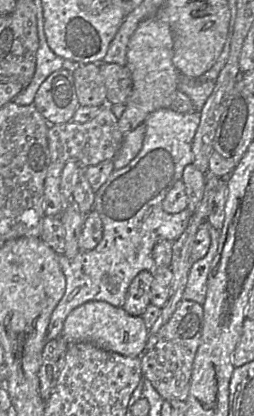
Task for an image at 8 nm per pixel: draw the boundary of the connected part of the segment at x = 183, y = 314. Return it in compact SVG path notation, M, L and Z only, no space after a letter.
M181 300L168 322L157 333L152 349L146 349L142 354L142 376L150 381L164 400L187 400L193 362L201 341L203 324L203 306L194 301Z

